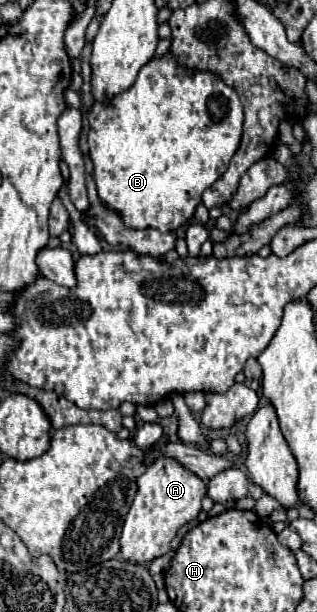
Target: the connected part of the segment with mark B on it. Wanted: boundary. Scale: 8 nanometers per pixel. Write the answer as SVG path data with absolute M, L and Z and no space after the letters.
M167 53L161 59L151 59L139 71L137 81L127 91L119 93L113 99L111 107L107 107L103 103L95 103L91 107L91 113L89 113L89 123L91 123L89 151L91 151L91 161L93 161L93 175L95 175L95 183L97 183L97 193L99 193L99 201L103 203L103 207L117 211L127 229L149 229L149 227L153 227L153 229L159 229L163 233L169 233L169 231L179 229L181 225L185 225L193 217L195 207L201 201L201 193L207 187L211 187L227 171L227 165L229 165L233 153L239 149L241 129L243 129L243 107L239 103L237 93L231 87L227 87L221 79L217 79L213 73L199 73L199 71L187 73L187 71L179 69L175 59L173 59L173 55Z

